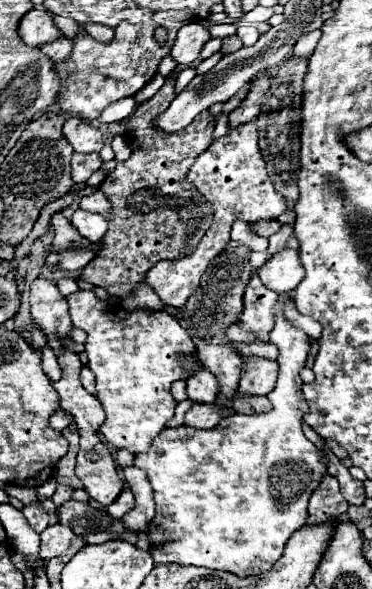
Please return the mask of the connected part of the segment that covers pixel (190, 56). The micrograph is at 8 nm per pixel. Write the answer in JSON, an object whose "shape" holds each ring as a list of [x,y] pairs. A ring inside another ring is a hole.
{"shape":[[[198,22],[186,24],[184,28],[178,30],[178,36],[176,36],[176,42],[174,42],[170,56],[182,66],[192,66],[198,60],[200,50],[204,48],[204,44],[208,40],[210,40],[208,28],[204,28]]]}

